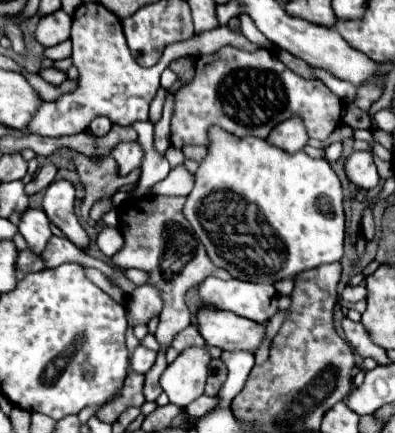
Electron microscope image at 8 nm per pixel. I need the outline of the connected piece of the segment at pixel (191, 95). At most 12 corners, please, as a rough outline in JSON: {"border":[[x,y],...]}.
{"border":[[269,50],[195,60],[171,144],[209,128],[267,138],[289,118],[325,140],[343,102]]}

